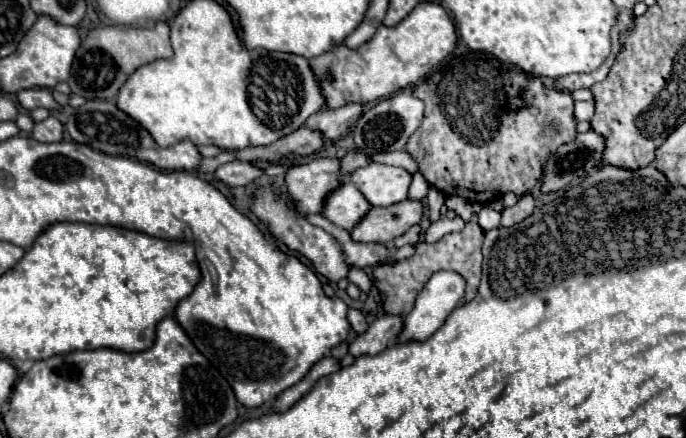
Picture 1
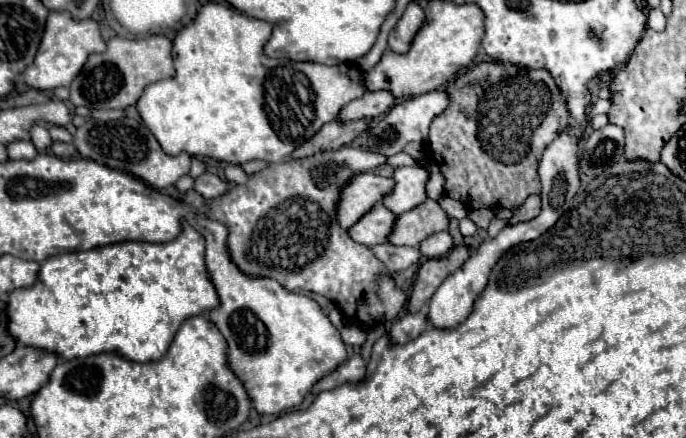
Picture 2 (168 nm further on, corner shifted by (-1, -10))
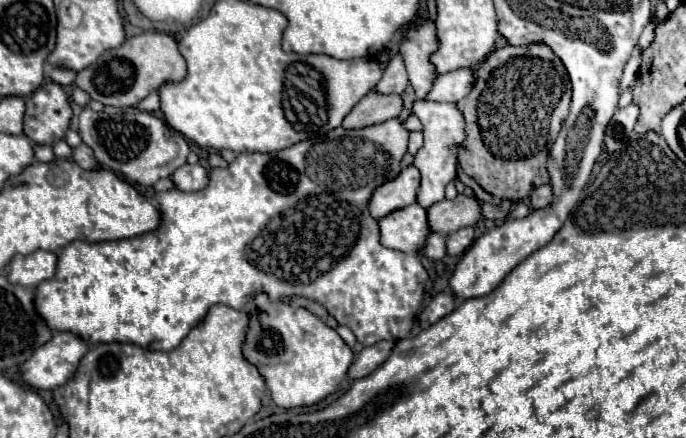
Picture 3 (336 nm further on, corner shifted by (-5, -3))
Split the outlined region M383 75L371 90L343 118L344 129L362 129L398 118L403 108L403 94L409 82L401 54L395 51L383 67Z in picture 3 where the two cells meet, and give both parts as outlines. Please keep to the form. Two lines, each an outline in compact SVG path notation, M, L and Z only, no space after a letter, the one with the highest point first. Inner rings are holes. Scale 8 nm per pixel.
M395 51L388 63L383 67L383 75L375 86L374 91L383 95L403 95L409 82L408 74L401 54Z
M371 90L353 109L343 118L341 127L344 129L362 129L371 125L378 125L388 119L398 118L403 108L403 95L383 95Z

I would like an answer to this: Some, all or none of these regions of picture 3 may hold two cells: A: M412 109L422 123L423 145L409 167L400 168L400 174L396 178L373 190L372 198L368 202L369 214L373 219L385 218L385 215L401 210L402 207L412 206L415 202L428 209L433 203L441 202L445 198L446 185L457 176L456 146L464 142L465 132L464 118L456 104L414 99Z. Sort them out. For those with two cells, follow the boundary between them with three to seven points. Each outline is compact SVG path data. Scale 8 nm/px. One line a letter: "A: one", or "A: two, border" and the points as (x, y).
A: two, border (412, 163), (419, 172), (419, 185), (415, 192), (416, 201)

